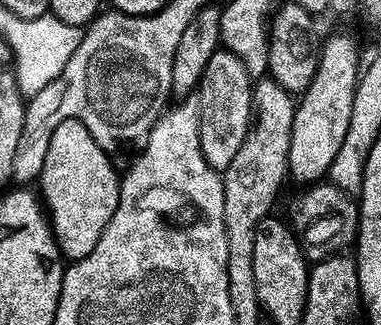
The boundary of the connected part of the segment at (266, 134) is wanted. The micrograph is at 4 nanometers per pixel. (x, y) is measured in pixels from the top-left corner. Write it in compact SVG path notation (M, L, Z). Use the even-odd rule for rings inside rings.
M259 78L253 84L254 97L252 122L248 137L244 137L244 145L236 157L232 157L232 165L228 165L221 172L224 185L224 229L228 237L228 247L234 247L234 259L246 259L246 255L252 257L252 245L256 241L256 225L271 214L270 206L282 187L282 182L287 182L290 162L288 161L288 149L292 141L292 121L294 120L294 108L296 99L291 92L284 90L282 86L272 78Z

